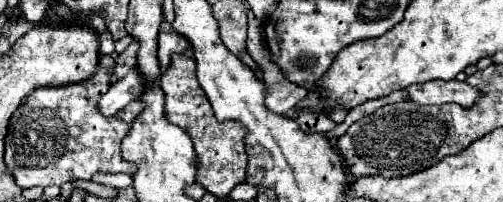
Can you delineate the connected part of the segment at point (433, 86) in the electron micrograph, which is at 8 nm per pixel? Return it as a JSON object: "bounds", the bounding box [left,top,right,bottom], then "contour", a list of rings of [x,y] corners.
{"bounds":[406,80,482,108],"contour":[[[432,80],[426,84],[414,84],[406,88],[412,102],[416,104],[446,104],[446,102],[456,102],[464,108],[470,108],[476,98],[482,96],[478,88],[472,88],[466,82],[444,82],[444,80]]]}

